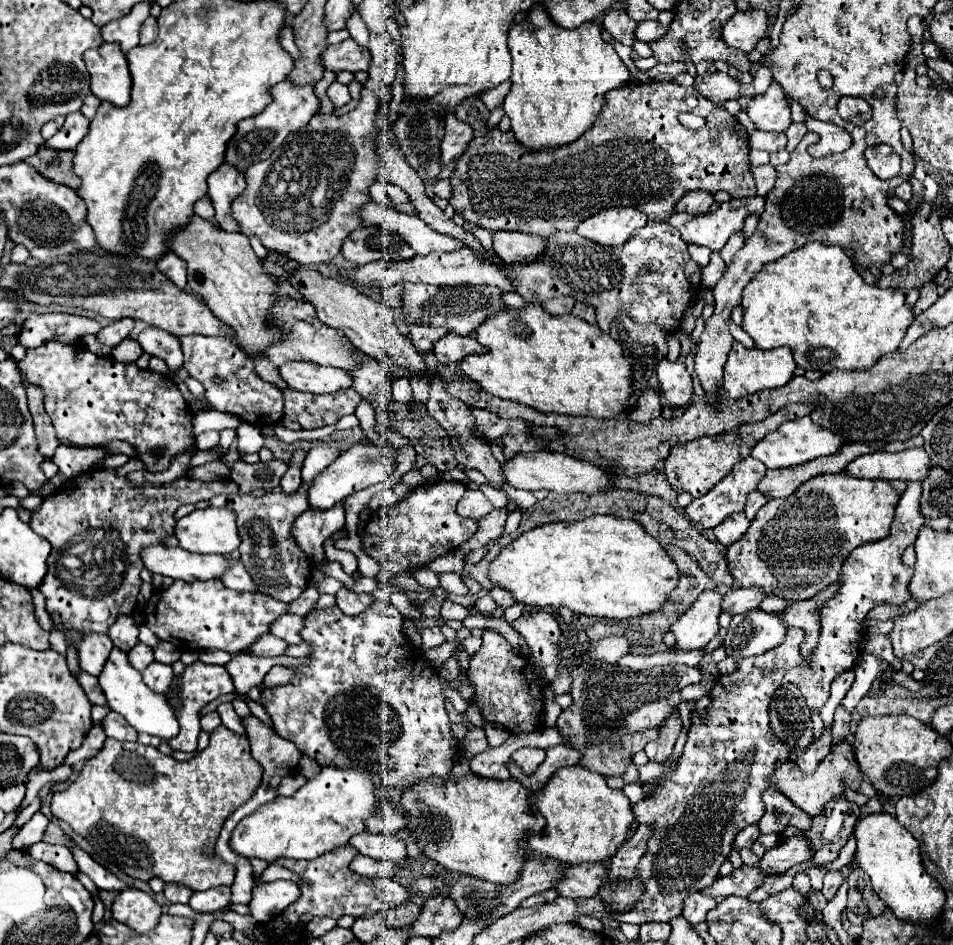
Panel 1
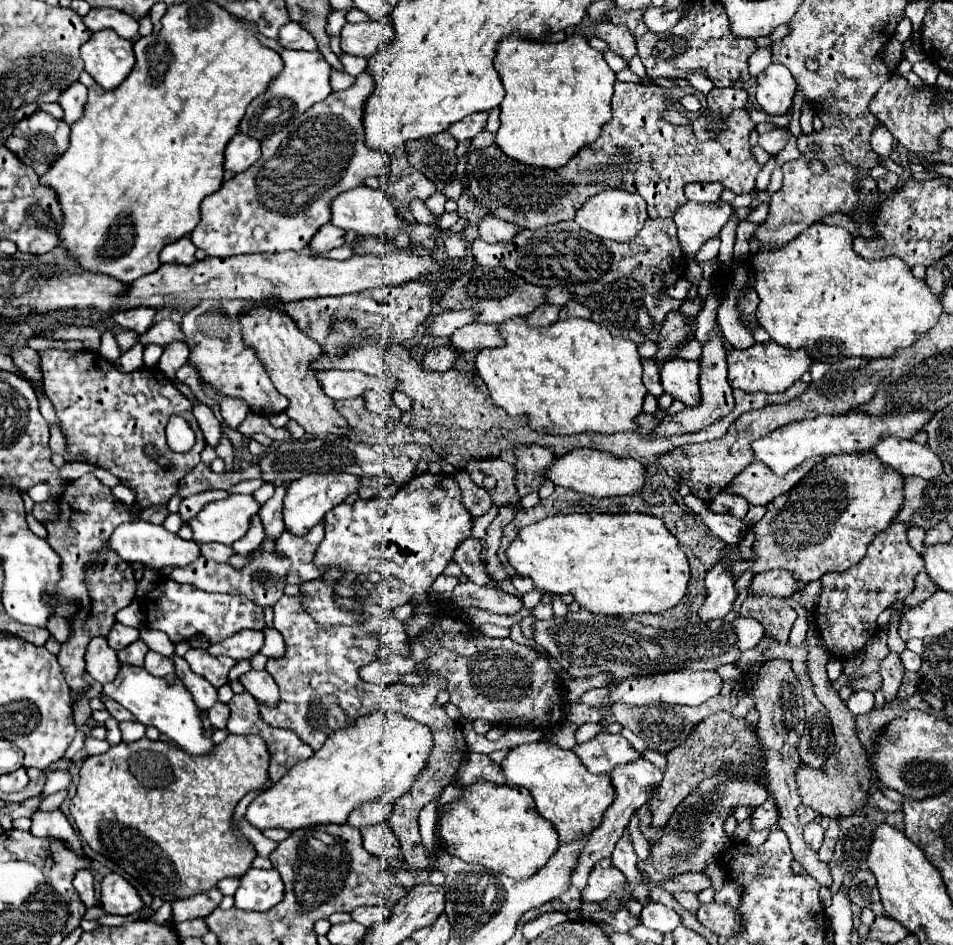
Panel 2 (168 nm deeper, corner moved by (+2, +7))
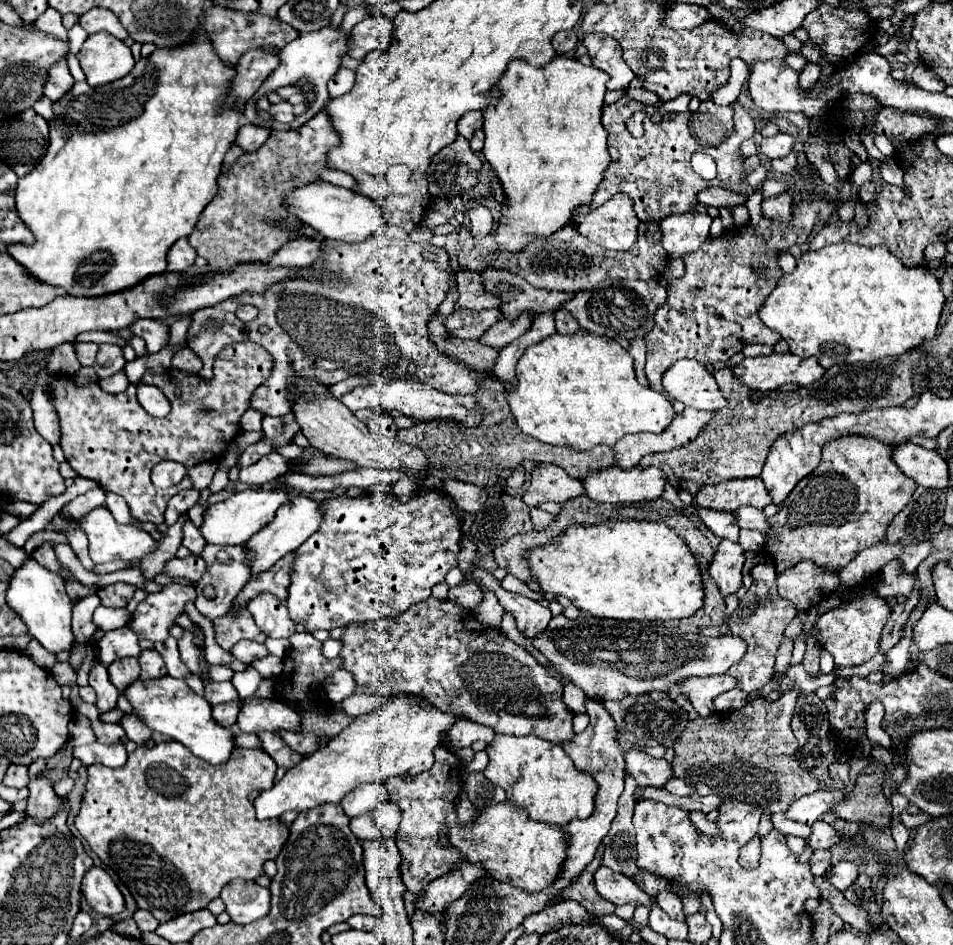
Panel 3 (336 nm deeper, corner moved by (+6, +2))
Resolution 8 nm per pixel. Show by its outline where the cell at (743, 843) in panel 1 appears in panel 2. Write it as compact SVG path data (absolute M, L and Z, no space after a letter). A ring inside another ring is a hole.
M768 799L760 807L756 807L750 817L754 831L760 831L764 827L772 827L776 821L778 821L778 811L776 811L776 803L772 799Z

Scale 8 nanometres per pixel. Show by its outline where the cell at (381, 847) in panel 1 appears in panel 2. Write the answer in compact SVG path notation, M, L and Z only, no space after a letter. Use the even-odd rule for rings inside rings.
M370 801L370 803L366 803L360 809L350 813L348 825L356 827L356 829L380 825L380 823L388 821L390 813L392 813L392 805L390 803L386 803L386 801Z

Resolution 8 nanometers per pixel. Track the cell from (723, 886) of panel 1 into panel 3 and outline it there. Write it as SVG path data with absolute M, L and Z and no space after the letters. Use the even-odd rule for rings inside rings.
M638 870L632 878L634 878L634 882L636 882L646 894L650 894L650 896L658 894L660 890L670 888L664 878L660 878L658 874L652 874L652 872L648 872L648 870Z

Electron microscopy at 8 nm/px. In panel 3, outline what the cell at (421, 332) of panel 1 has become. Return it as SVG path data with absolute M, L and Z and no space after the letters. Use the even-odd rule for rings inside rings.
M458 308L448 316L446 328L452 336L458 336L462 340L480 338L480 334L484 334L492 324L500 322L500 318L502 314L498 308L490 308L490 310Z

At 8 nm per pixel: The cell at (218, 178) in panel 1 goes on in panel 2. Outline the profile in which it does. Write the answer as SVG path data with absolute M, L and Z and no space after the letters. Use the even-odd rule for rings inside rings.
M236 133L224 151L224 169L232 173L244 173L258 157L260 143L252 137Z

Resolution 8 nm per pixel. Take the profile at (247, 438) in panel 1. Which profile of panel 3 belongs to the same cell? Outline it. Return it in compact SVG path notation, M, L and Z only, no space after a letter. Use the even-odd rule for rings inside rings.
M268 454L258 464L241 468L239 480L248 486L264 486L268 482L274 482L278 476L286 474L290 462L290 458L284 458L280 454Z

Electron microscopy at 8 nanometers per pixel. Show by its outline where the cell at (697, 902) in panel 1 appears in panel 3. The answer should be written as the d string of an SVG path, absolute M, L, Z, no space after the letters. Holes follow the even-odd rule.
M664 890L664 892L656 894L654 900L656 900L656 904L658 904L670 918L684 920L684 914L682 914L682 900L680 900L680 896L676 896L674 892Z

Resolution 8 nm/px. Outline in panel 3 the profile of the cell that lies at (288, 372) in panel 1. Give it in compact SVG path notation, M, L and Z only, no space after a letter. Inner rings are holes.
M390 380L388 384L378 386L358 386L352 392L344 394L340 402L356 412L360 408L384 408L384 410L398 410L400 414L412 418L414 422L428 422L428 420L454 420L466 428L476 428L482 422L484 408L478 404L476 396L450 396L430 386L420 386L420 382L408 380Z

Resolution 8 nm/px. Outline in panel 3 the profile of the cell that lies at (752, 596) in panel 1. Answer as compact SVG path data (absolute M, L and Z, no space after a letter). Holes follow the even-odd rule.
M804 560L778 574L776 584L780 596L794 602L798 610L808 610L838 590L840 578L836 570Z

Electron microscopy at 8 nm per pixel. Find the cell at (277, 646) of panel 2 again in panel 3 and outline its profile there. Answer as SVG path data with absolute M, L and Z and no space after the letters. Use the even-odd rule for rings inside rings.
M266 656L266 658L260 658L260 660L252 662L252 666L254 666L264 678L276 678L276 676L280 676L284 664L282 664L282 658Z

